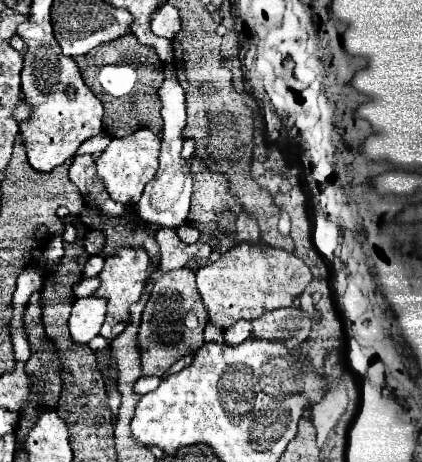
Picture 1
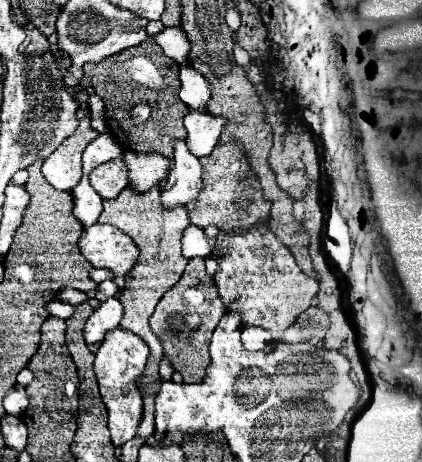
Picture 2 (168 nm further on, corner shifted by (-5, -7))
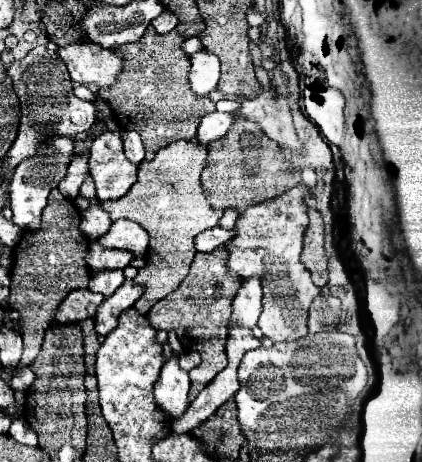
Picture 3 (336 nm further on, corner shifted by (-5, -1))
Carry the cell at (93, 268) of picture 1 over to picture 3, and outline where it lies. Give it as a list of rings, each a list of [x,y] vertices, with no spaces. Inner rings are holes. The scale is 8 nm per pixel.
[[[90,244],[86,262],[88,262],[90,270],[94,270],[94,272],[126,268],[130,264],[130,254],[126,254],[124,250],[102,250],[100,246]]]

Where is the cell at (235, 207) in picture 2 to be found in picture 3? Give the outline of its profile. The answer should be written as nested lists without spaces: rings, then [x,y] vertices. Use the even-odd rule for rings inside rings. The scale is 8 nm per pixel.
[[[238,120],[222,142],[208,146],[208,164],[202,170],[202,190],[214,210],[236,210],[242,214],[248,206],[266,202],[284,194],[300,182],[298,168],[278,154],[278,146],[254,122]]]

